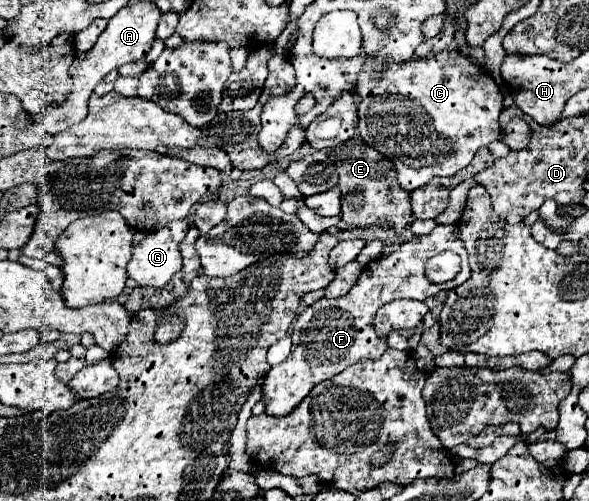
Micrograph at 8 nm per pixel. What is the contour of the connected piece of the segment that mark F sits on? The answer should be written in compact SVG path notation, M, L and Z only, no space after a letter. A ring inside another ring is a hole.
M438 224L430 234L426 236L414 236L410 242L402 244L396 252L388 256L380 256L378 260L364 266L356 286L342 298L322 298L308 306L296 320L292 330L292 352L290 356L272 366L264 378L262 390L264 390L264 402L268 416L282 418L288 412L292 412L318 384L324 382L336 374L340 374L344 368L360 362L360 360L376 360L386 350L386 338L378 338L374 332L374 316L380 306L398 300L398 298L410 298L424 302L426 298L438 294L440 290L452 290L468 280L470 266L468 266L468 254L460 240L460 230L456 224L442 226ZM452 250L460 254L462 258L462 270L460 274L444 284L430 284L424 274L424 264L432 256Z

